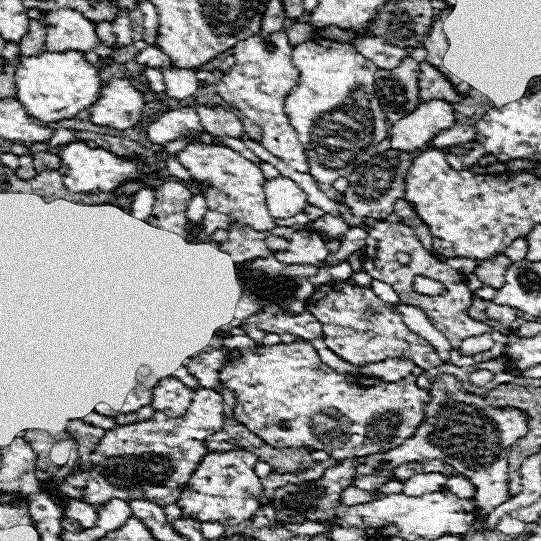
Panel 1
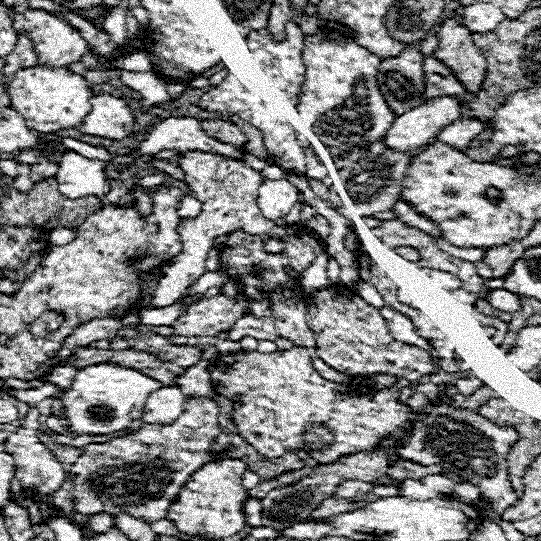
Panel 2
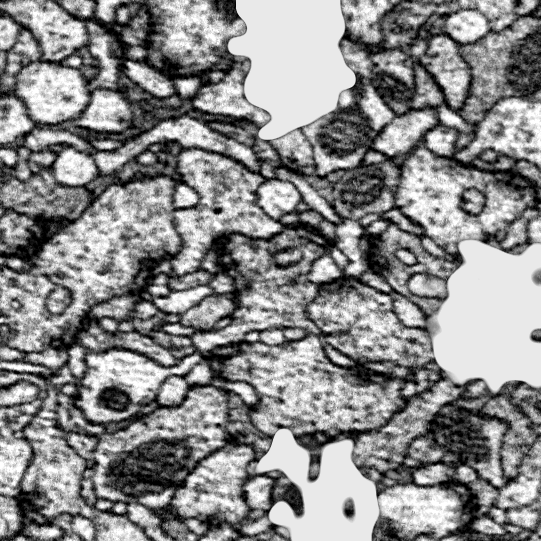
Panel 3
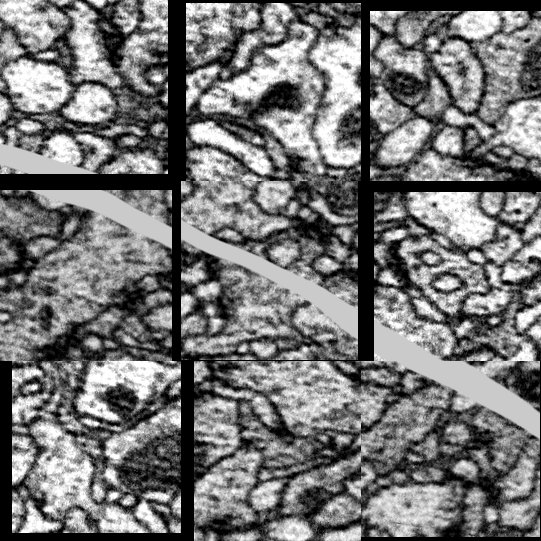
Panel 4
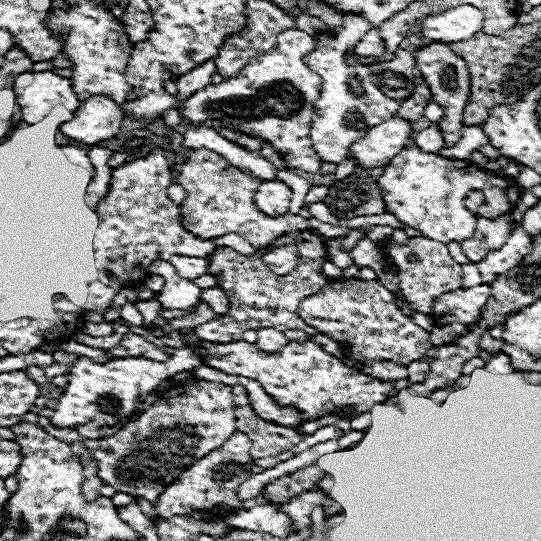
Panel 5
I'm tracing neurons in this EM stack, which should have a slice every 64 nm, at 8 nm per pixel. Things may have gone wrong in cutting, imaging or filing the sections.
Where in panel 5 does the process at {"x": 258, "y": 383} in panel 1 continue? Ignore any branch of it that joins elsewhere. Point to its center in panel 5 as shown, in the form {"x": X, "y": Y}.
{"x": 300, "y": 375}

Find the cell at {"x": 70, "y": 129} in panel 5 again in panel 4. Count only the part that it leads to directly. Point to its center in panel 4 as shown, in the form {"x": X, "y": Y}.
{"x": 94, "y": 104}

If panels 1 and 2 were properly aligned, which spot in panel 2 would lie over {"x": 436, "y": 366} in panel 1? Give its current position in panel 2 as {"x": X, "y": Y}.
{"x": 425, "y": 377}

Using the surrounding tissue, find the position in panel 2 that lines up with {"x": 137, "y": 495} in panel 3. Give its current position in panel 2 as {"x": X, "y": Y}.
{"x": 123, "y": 506}

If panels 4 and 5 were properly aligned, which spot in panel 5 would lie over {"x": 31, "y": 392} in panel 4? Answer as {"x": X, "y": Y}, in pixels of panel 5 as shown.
{"x": 21, "y": 397}

